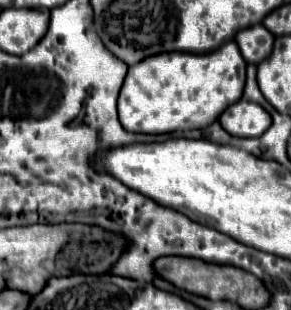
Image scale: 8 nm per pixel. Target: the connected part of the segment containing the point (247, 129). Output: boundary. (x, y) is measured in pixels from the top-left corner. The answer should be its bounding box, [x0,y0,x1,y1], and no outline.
[219,99,271,137]

